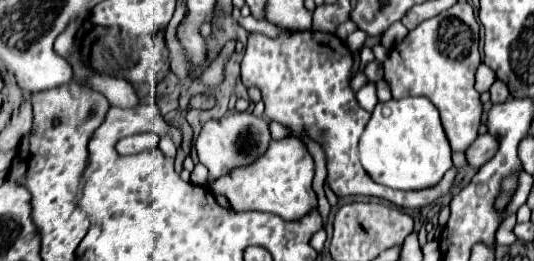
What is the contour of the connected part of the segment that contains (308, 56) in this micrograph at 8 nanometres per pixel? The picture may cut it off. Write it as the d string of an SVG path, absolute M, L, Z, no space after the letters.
M285 32L275 40L263 34L251 34L241 62L241 78L247 88L251 84L261 88L267 120L277 120L289 126L293 136L299 138L305 130L313 140L319 140L323 144L329 170L327 182L337 196L375 196L389 200L399 208L421 208L447 194L455 178L453 168L445 172L439 184L413 192L381 186L373 182L373 178L361 168L357 142L371 114L357 104L355 94L349 88L351 64L353 58L349 48L333 34Z

